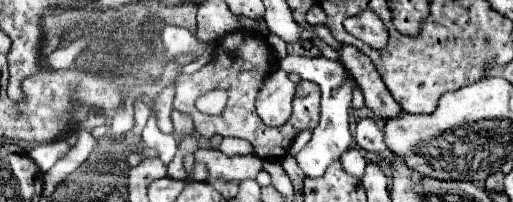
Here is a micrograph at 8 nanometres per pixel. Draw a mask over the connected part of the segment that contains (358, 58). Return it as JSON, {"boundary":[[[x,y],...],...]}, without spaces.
{"boundary":[[[343,46],[343,50],[339,50],[339,54],[343,58],[343,64],[351,70],[351,76],[361,86],[363,96],[365,96],[365,106],[381,120],[399,116],[401,108],[395,102],[395,98],[387,92],[387,86],[383,84],[379,72],[371,64],[371,60],[353,46]]]}

